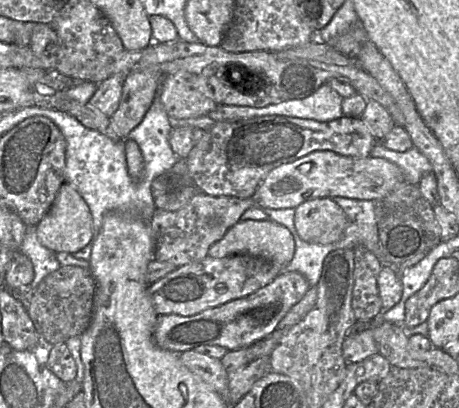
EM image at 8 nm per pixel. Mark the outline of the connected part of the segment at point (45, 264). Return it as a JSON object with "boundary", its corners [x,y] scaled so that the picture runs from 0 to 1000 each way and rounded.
{"boundary":[[[59,554],[44,605],[44,615],[70,642],[74,681],[68,706],[76,703],[98,676],[131,657],[133,647],[122,632],[120,618],[94,603],[78,574],[76,554]]]}

